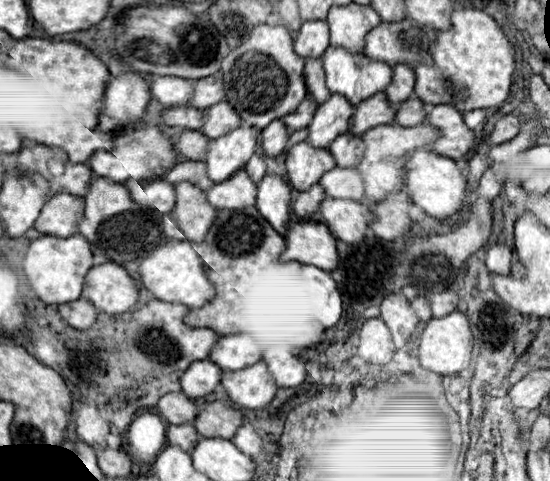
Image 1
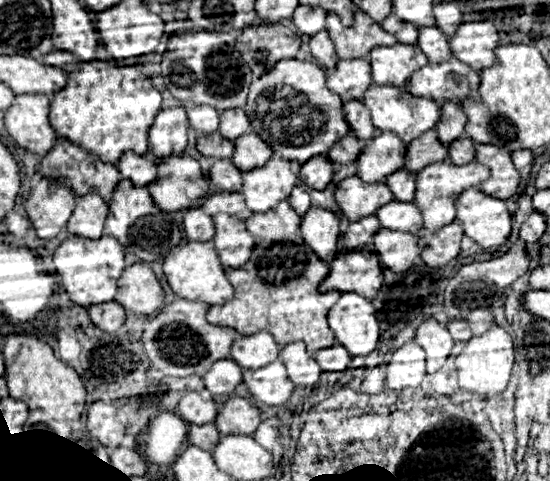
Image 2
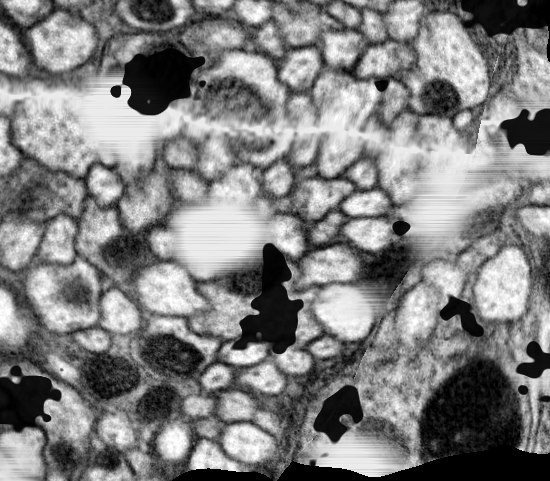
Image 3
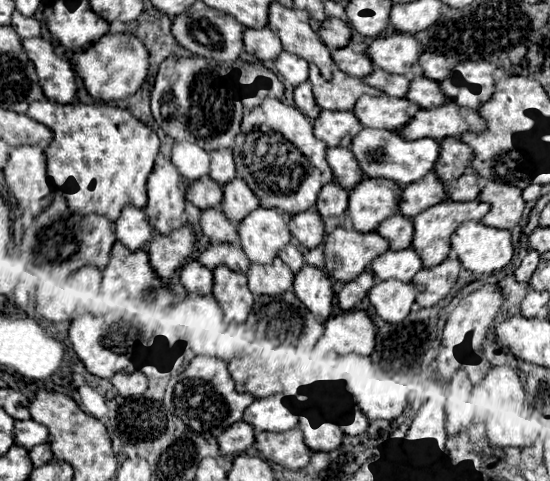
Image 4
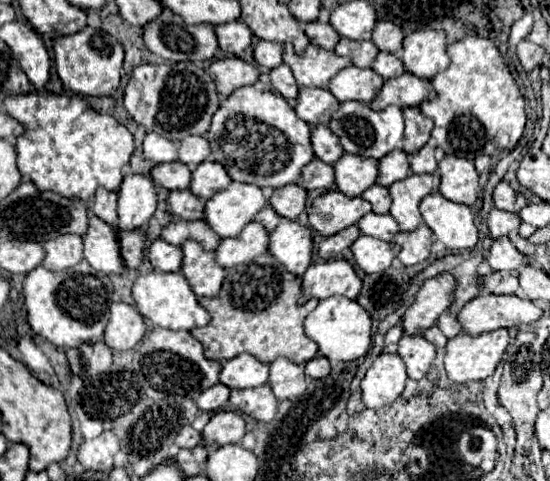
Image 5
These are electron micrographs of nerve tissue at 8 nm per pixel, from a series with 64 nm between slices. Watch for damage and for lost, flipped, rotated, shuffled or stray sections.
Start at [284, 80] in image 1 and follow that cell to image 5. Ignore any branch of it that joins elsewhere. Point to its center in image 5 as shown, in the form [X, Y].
[262, 141]

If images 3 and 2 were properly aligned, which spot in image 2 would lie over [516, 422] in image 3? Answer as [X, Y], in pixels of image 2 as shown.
[491, 471]

